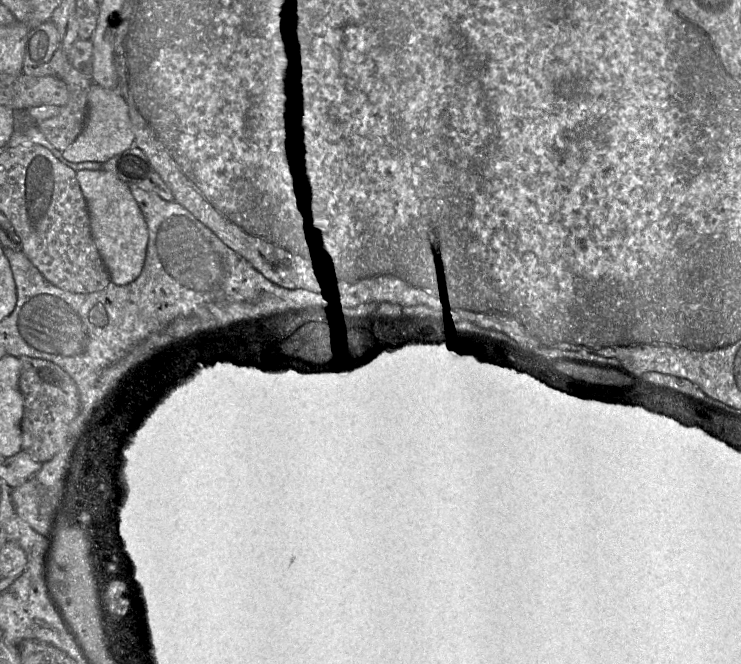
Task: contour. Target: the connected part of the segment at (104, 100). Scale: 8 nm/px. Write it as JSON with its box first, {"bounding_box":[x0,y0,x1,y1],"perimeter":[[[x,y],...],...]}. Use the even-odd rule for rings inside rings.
{"bounding_box":[61,86,130,164],"perimeter":[[[92,86],[87,95],[87,114],[82,132],[62,152],[61,162],[101,164],[130,148],[130,134],[125,121],[124,102],[114,91]]]}

